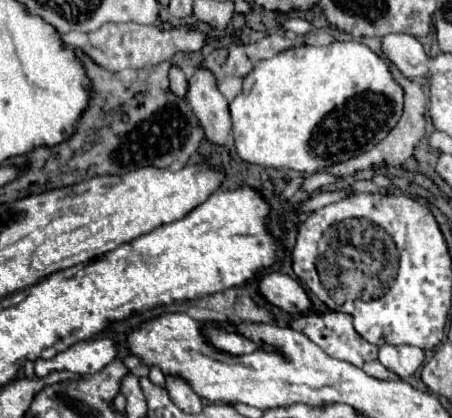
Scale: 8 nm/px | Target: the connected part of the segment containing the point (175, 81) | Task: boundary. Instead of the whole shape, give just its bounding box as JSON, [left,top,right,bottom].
[170,66,188,98]

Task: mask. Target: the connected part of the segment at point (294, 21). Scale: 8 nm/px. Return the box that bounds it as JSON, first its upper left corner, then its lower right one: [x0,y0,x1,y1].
[282,18,312,36]

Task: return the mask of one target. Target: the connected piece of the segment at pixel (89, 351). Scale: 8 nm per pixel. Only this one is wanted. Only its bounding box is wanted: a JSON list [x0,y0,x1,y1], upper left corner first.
[36,338,118,378]

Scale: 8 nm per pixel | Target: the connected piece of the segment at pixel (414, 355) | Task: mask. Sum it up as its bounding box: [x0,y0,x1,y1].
[378,344,424,378]

